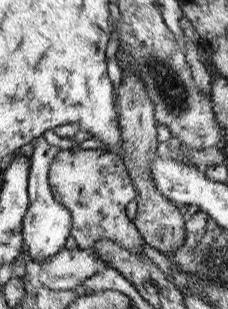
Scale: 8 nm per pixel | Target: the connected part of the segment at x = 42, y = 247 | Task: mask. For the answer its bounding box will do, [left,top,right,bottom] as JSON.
[22,136,71,264]

